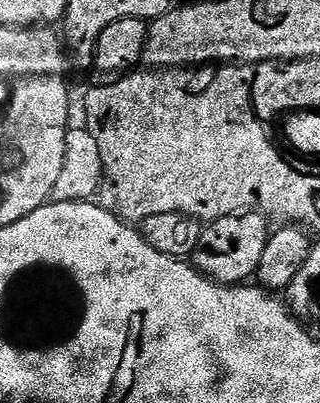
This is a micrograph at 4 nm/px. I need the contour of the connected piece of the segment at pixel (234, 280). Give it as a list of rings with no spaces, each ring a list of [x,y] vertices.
[[[245,211],[234,215],[224,215],[211,220],[201,230],[198,245],[193,249],[190,262],[201,275],[216,283],[240,285],[255,276],[262,261],[262,253],[268,244],[270,223],[261,212]]]

